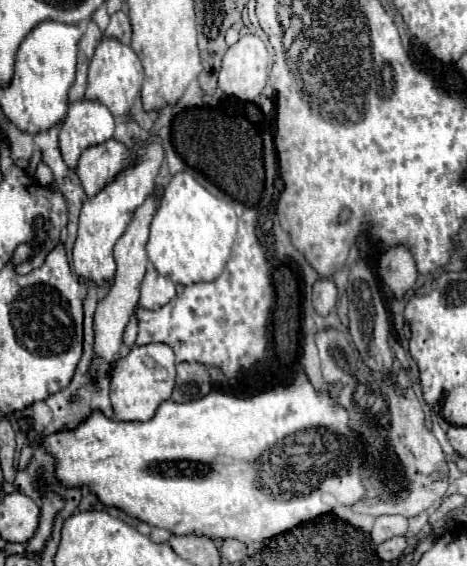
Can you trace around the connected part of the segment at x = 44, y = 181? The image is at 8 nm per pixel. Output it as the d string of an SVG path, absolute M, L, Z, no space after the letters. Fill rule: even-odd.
M39 163L37 169L35 169L35 179L41 183L41 185L53 185L53 173L51 169L45 165L45 163Z

